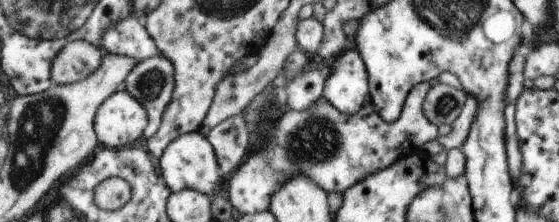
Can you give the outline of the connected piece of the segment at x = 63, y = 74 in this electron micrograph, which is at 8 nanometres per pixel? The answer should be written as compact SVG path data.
M86 40L69 42L54 59L53 82L64 85L88 78L102 66L105 53Z

